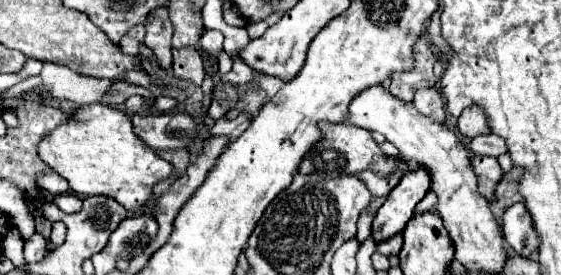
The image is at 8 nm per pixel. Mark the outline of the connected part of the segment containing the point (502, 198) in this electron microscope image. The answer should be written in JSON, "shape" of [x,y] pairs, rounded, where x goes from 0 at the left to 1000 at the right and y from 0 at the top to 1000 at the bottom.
{"shape":[[[914,611],[911,625],[904,625],[893,662],[882,676],[882,720],[872,735],[872,756],[875,756],[875,778],[882,785],[886,815],[893,822],[893,785],[897,771],[914,749],[918,735],[929,735],[929,713],[922,698],[922,655],[929,640],[929,611]]]}

